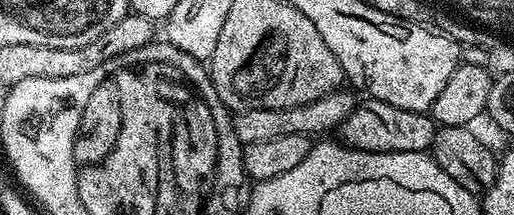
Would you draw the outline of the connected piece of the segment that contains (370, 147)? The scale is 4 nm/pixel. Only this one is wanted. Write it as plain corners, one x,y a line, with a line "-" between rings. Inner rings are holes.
366,98
364,102
358,102
353,112
341,123
339,139
345,146
360,151
406,151
407,153
428,152
432,148
439,130
439,125
434,121
432,114
395,109
395,105
387,105
378,99

